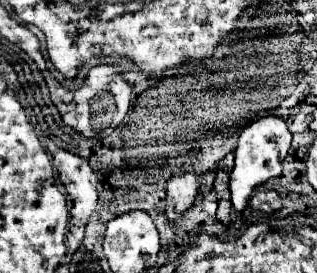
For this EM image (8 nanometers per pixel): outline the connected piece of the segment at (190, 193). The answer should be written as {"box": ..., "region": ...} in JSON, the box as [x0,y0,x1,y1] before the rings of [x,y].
{"box":[167,172,199,222],"region":[[[187,172],[185,176],[173,176],[173,180],[167,182],[167,220],[177,222],[195,202],[199,194],[199,180],[193,176],[193,172]]]}

